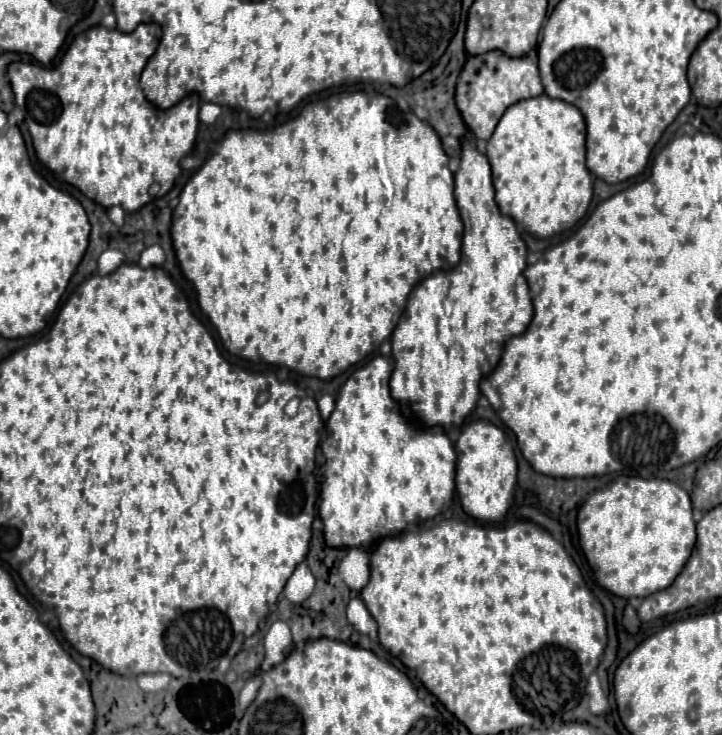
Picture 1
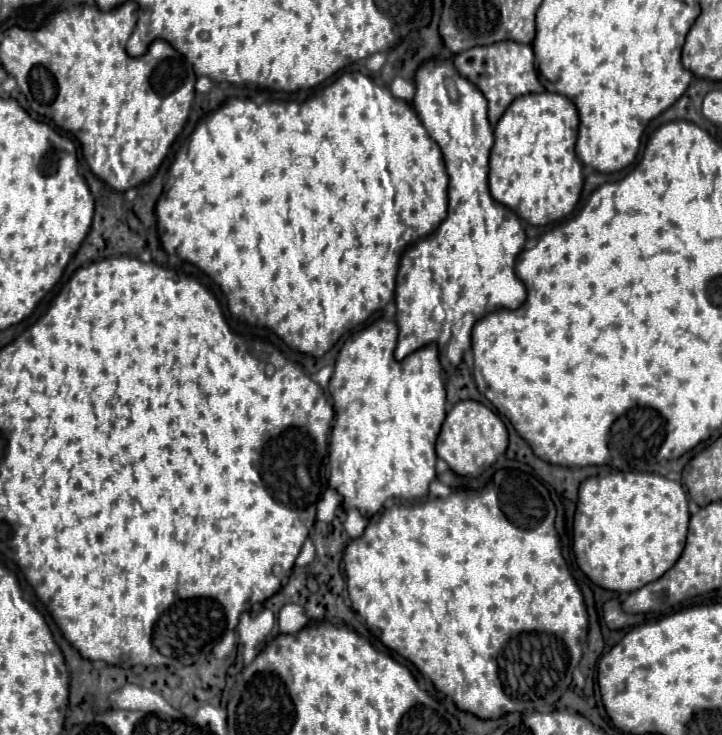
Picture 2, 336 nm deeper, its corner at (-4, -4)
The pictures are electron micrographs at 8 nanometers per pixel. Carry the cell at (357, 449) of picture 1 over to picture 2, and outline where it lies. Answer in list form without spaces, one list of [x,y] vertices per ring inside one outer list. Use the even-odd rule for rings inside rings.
[[[378,319],[370,327],[354,333],[352,339],[346,339],[346,343],[342,345],[338,359],[336,359],[334,375],[332,375],[330,385],[328,385],[328,393],[332,395],[334,407],[336,407],[336,419],[334,419],[334,429],[332,429],[332,437],[330,437],[330,487],[342,495],[342,509],[344,511],[358,509],[364,519],[372,519],[376,513],[380,513],[380,509],[384,507],[384,503],[388,499],[412,501],[412,499],[426,497],[430,483],[436,479],[436,459],[438,459],[436,457],[436,433],[440,433],[440,421],[444,421],[444,413],[446,413],[446,389],[444,381],[442,381],[442,367],[438,361],[438,349],[436,349],[436,345],[428,345],[424,349],[414,351],[410,357],[406,357],[404,361],[398,363],[394,359],[397,335],[396,323],[384,321],[384,319]]]

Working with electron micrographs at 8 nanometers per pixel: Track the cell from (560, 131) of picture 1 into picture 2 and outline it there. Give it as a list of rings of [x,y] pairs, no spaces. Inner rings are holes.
[[[530,93],[518,97],[494,127],[488,185],[492,197],[532,225],[550,225],[568,217],[584,187],[582,163],[576,157],[578,113],[568,97]]]

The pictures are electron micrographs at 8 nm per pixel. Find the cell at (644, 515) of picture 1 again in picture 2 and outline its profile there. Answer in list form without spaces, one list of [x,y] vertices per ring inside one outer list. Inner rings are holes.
[[[616,471],[606,477],[590,477],[580,485],[574,515],[574,553],[578,567],[598,585],[610,591],[632,593],[660,579],[680,557],[688,535],[688,499],[680,483],[654,473]]]

